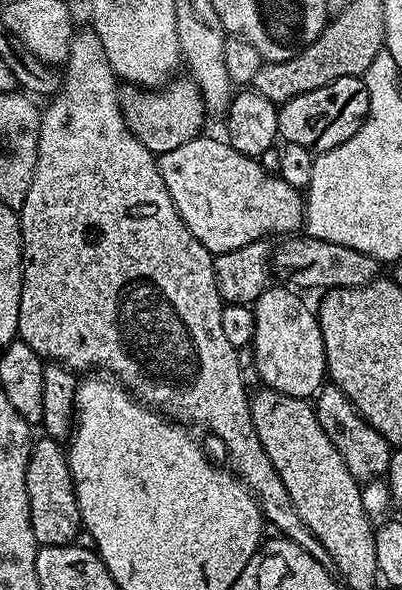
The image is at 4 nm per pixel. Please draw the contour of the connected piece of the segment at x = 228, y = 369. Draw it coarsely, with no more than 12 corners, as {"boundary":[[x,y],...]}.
{"boundary":[[92,28],[42,110],[17,337],[271,467],[187,231]]}

